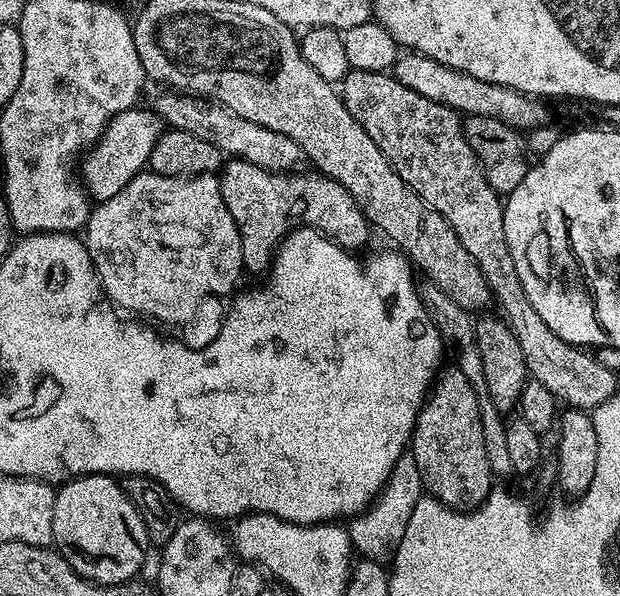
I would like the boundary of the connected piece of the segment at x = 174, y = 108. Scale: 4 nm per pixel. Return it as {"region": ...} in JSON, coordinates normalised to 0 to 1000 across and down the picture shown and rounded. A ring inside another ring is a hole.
{"region":[[[281,153],[265,154],[244,171],[244,181],[265,205],[281,216],[294,216],[315,203],[311,221],[331,240],[350,247],[355,257],[373,267],[400,270],[415,280],[434,285],[435,290],[468,290],[490,275],[492,265],[485,247],[466,233],[466,227],[453,227],[447,220],[434,220],[434,213],[421,213],[415,206],[402,206],[402,200],[389,200],[389,193],[371,186],[352,173],[332,166],[308,168]]]}

